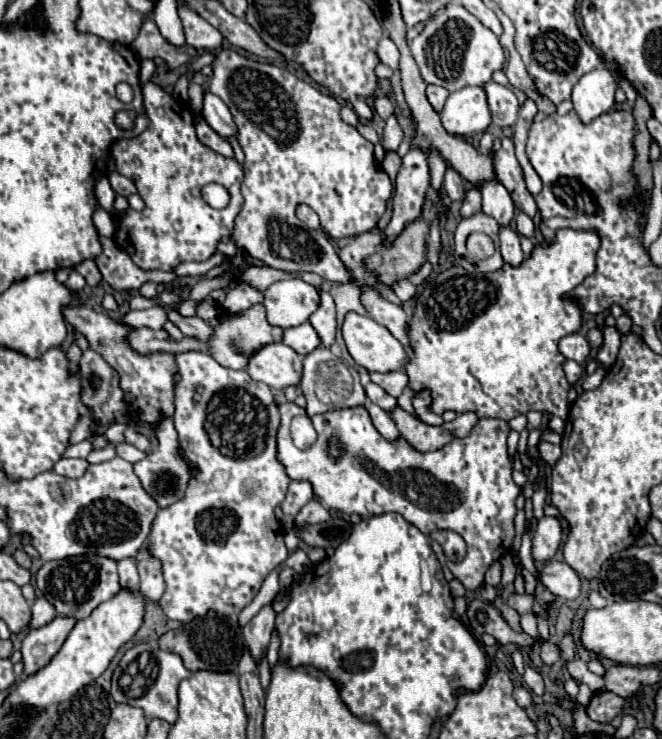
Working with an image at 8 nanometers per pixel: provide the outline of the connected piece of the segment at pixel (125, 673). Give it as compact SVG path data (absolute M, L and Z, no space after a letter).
M140 643L128 649L120 659L120 665L114 669L110 695L116 703L126 703L144 709L148 719L158 717L168 723L174 723L178 719L178 683L190 675L192 673L184 667L180 655L162 651L156 643Z

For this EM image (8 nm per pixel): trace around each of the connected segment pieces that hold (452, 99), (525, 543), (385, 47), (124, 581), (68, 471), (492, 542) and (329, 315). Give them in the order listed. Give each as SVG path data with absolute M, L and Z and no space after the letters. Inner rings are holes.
M464 87L452 93L440 113L442 125L456 137L484 133L490 125L490 109L482 87Z
M525 532L522 537L522 543L519 550L519 557L521 559L522 565L533 574L538 580L538 573L536 573L536 568L534 566L534 561L531 556L532 541L531 532Z
M384 37L384 39L378 43L376 55L378 55L380 63L388 65L392 71L398 69L398 57L400 57L400 55L398 55L398 51L396 51L396 45L394 45L388 37Z
M126 557L118 561L118 573L120 573L120 585L122 587L130 587L130 589L138 589L140 577L136 571L136 559L134 557Z
M60 459L56 465L54 465L54 471L58 473L58 475L64 475L64 477L80 477L80 475L84 475L84 471L86 471L86 467L88 467L88 461L86 459Z
M280 403L280 427L278 427L278 461L284 465L286 475L292 481L310 481L314 495L324 503L328 509L336 509L342 513L358 513L360 517L374 517L384 513L400 513L406 521L410 521L414 527L418 527L424 535L430 535L438 529L450 529L456 531L460 537L464 537L468 545L466 557L458 561L446 559L442 547L438 543L432 543L432 549L442 565L446 565L456 579L462 581L462 585L468 591L478 589L484 583L486 569L498 561L502 555L506 555L512 547L514 539L514 515L516 515L516 497L520 493L518 485L512 479L512 463L506 451L506 437L510 433L510 427L502 419L480 419L470 435L456 437L448 445L436 449L436 451L418 451L414 449L402 435L394 441L384 439L376 427L372 425L372 419L364 407L348 407L338 411L328 411L322 415L312 417L312 425L318 431L318 439L308 449L298 449L292 443L290 435L290 421L294 415L304 415L304 409L296 403ZM330 437L338 439L340 445L340 457L334 459L330 455Z
M318 291L318 293L320 293L320 307L316 309L316 313L312 313L310 323L318 331L322 345L330 347L336 335L336 305L328 291Z

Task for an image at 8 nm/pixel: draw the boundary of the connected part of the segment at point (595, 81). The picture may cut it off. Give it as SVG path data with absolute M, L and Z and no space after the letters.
M598 67L584 75L572 89L572 103L578 119L590 123L614 105L616 79L606 67Z

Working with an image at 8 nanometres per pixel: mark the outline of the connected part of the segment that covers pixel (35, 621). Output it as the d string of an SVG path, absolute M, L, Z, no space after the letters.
M36 599L32 605L32 621L30 621L30 629L38 629L48 625L52 619L56 617L56 611L52 611L50 603L44 603L44 599Z

